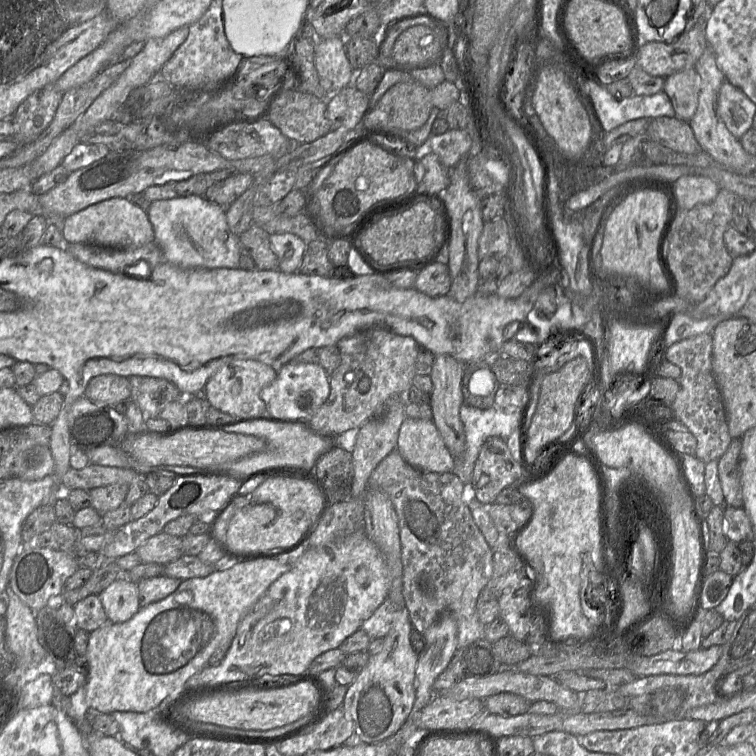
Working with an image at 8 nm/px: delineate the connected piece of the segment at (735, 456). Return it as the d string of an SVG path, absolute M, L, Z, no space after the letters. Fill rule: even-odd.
M741 438L732 439L727 451L718 460L718 474L725 505L733 508L744 506L740 477L741 446Z

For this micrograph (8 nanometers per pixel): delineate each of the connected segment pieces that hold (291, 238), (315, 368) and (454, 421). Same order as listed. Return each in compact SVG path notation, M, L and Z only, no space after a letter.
M292 233L271 234L270 243L279 259L278 269L284 273L294 273L302 262L306 244L302 238Z
M289 362L277 371L276 379L262 389L260 396L266 404L266 414L276 419L307 421L327 400L330 376L317 362Z
M446 354L435 355L430 378L433 388L430 393L430 407L433 413L433 422L437 427L445 446L453 457L461 455L466 448L464 426L460 419L460 408L464 402L462 394L462 379L465 364Z

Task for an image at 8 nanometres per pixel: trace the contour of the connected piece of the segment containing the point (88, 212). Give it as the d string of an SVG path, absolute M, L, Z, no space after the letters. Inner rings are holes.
M111 198L88 206L65 218L63 243L85 243L110 248L137 248L156 243L148 214L126 198Z

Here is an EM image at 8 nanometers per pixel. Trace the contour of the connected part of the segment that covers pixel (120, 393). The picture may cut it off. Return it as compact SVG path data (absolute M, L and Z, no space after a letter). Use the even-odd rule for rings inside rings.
M102 374L92 378L84 392L84 397L98 405L112 406L131 397L129 379L116 374Z

